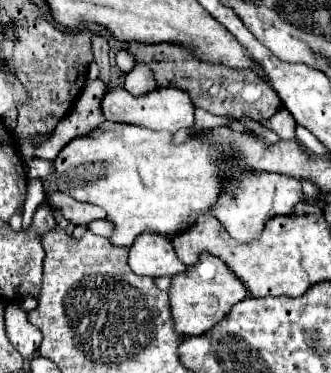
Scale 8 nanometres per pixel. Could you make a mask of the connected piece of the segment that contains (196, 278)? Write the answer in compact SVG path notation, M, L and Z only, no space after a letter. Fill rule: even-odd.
M206 252L200 256L200 260L194 266L188 266L186 272L172 278L172 288L168 294L170 294L170 306L176 322L176 332L184 336L206 334L210 328L214 328L214 324L218 324L230 312L234 304L250 296L248 288L226 266L226 262Z

